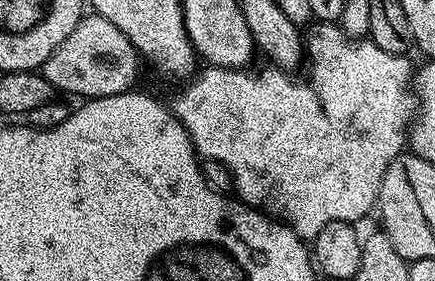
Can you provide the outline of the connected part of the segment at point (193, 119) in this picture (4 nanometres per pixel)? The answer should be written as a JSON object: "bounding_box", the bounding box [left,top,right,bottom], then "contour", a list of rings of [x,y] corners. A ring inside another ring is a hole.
{"bounding_box":[173,21,417,241],"contour":[[[319,21],[311,29],[311,36],[308,34],[305,39],[305,59],[308,64],[311,62],[311,68],[307,71],[307,83],[294,79],[296,77],[294,74],[282,71],[280,67],[274,65],[266,65],[267,67],[261,68],[260,71],[208,66],[203,69],[207,71],[200,70],[186,84],[188,87],[176,97],[175,103],[173,102],[175,116],[187,130],[187,136],[190,137],[196,152],[203,159],[221,161],[221,165],[229,169],[234,194],[248,207],[262,211],[264,215],[270,215],[289,229],[293,229],[293,233],[297,233],[304,241],[314,241],[317,233],[321,233],[321,229],[325,229],[325,225],[333,221],[355,223],[365,218],[370,211],[372,214],[379,198],[379,186],[385,177],[385,169],[389,169],[389,165],[398,155],[404,154],[405,144],[409,139],[409,128],[417,114],[417,96],[413,90],[413,67],[411,71],[410,58],[407,55],[385,53],[385,49],[381,49],[367,37],[352,39],[335,21]]]}

